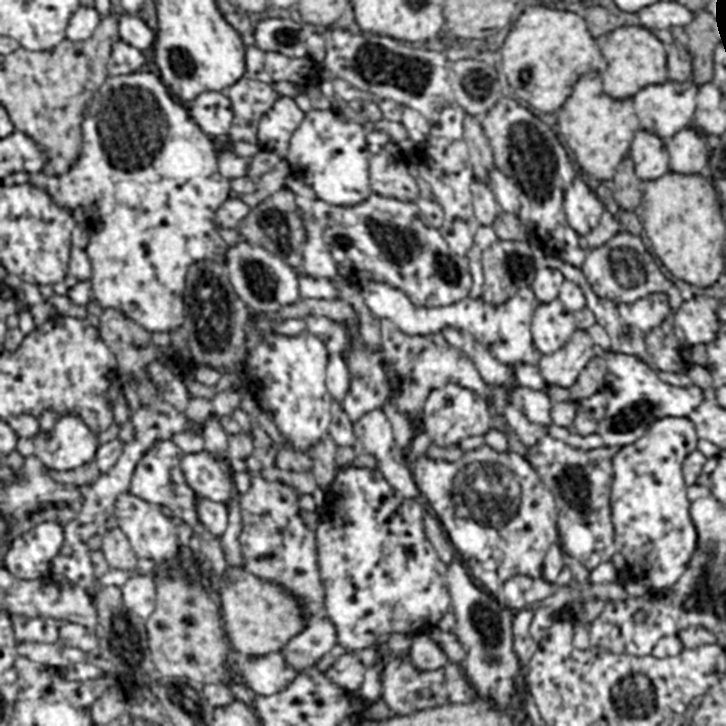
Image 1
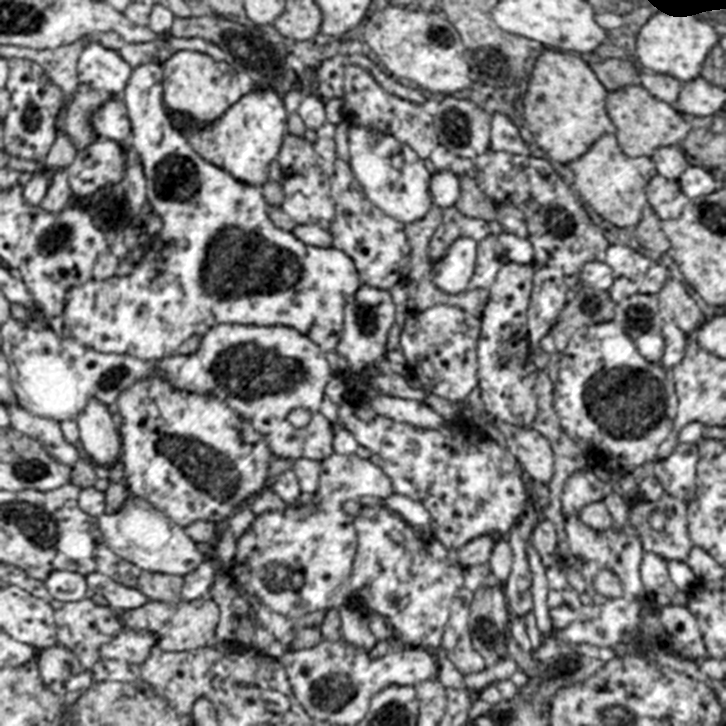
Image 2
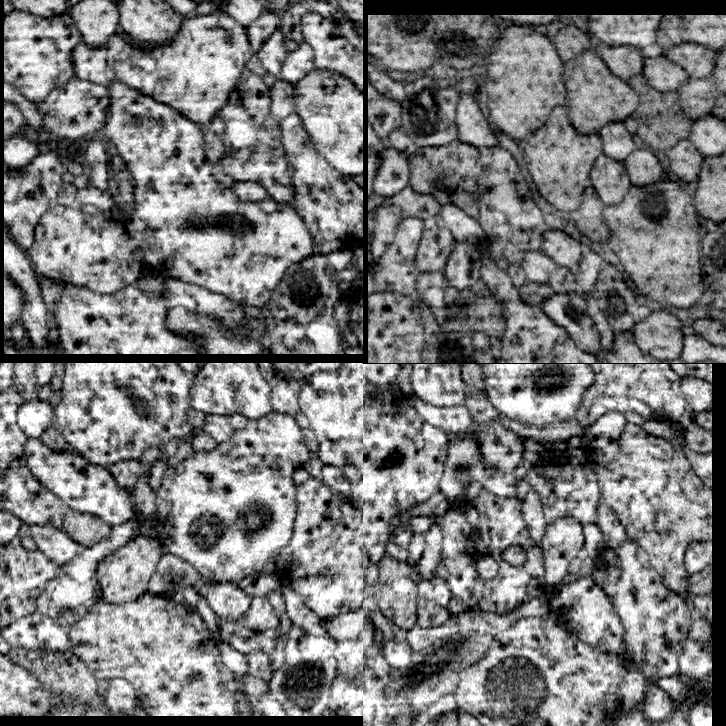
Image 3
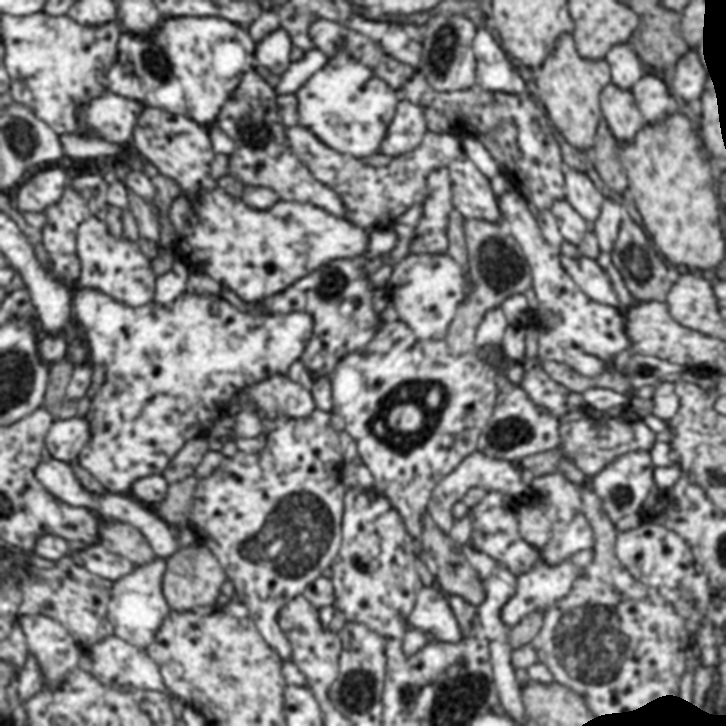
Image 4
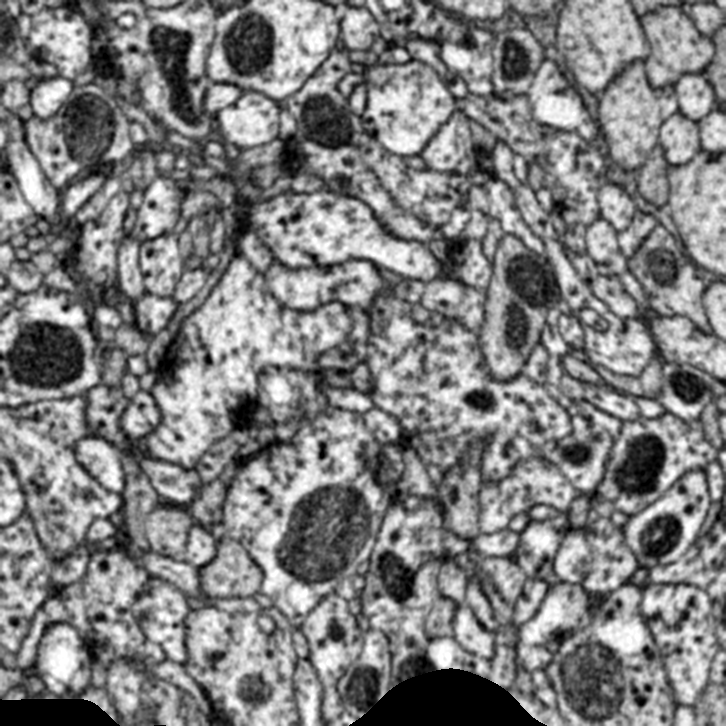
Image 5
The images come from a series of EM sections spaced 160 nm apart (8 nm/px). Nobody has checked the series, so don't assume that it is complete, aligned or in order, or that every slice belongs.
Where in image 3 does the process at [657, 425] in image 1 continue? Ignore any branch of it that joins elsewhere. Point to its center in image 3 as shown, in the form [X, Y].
[562, 540]

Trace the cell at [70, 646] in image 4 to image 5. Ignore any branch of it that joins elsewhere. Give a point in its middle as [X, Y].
[63, 664]

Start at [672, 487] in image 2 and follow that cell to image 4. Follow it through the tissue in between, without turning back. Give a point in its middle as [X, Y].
[666, 403]

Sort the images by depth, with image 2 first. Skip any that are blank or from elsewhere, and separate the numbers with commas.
2, 3, 4, 5, 1

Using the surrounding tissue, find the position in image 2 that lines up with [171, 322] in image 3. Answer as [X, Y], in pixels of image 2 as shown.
[225, 372]

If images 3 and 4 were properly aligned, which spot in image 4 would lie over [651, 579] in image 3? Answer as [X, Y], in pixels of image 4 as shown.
[717, 515]

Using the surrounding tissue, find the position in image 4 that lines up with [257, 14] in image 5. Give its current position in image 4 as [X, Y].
[163, 26]

